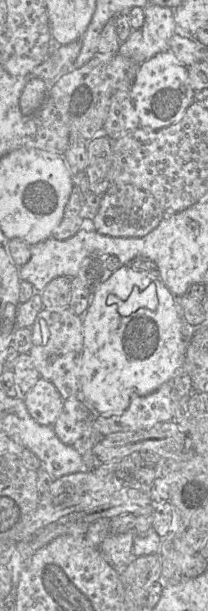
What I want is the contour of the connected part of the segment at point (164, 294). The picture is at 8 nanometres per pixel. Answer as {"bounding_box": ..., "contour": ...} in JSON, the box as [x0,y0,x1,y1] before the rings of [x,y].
{"bounding_box":[80,265,187,416],"contour":[[[121,265],[93,292],[89,306],[82,316],[83,358],[80,391],[89,405],[104,416],[119,415],[125,411],[134,396],[146,396],[179,371],[183,371],[187,343],[184,341],[182,322],[176,309],[176,296],[159,277],[146,271],[135,271]]]}

